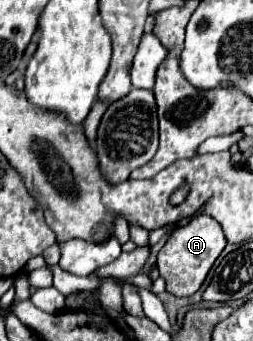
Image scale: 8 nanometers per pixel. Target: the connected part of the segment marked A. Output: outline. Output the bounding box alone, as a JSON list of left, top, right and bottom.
[158,215,226,297]

